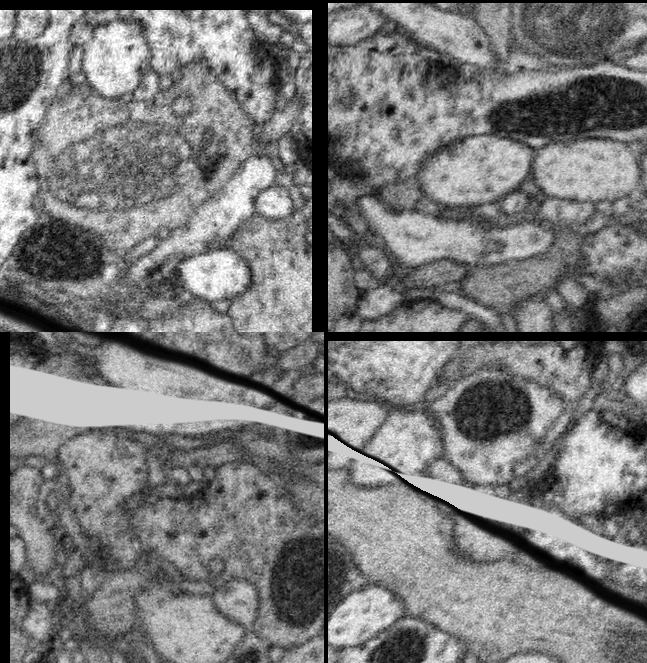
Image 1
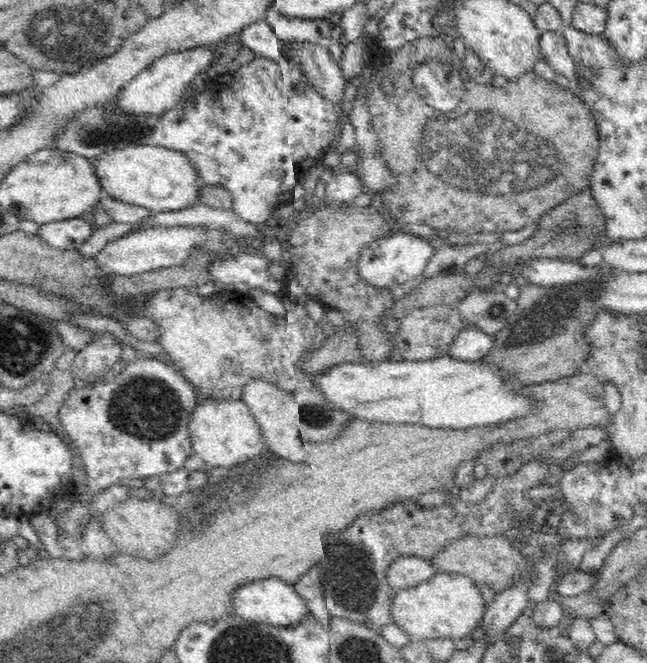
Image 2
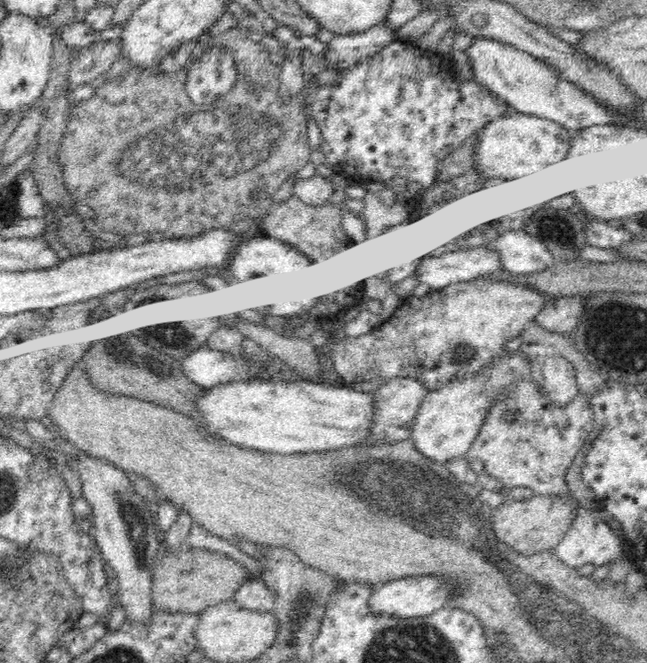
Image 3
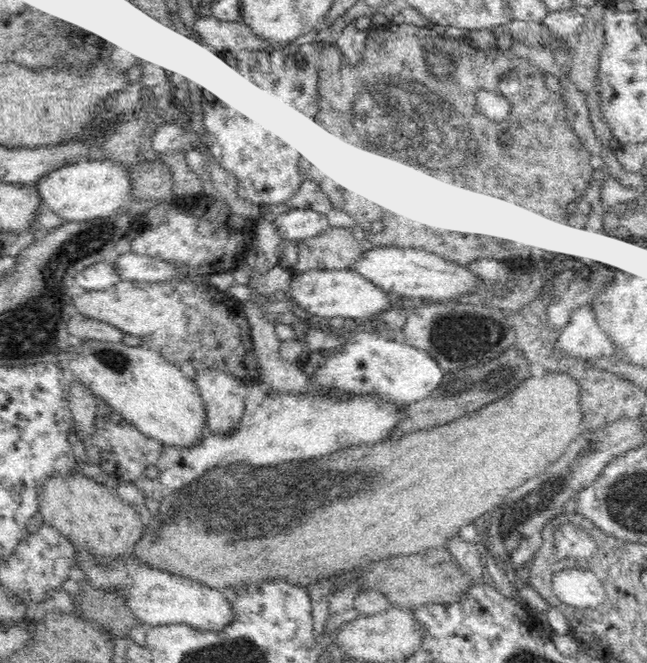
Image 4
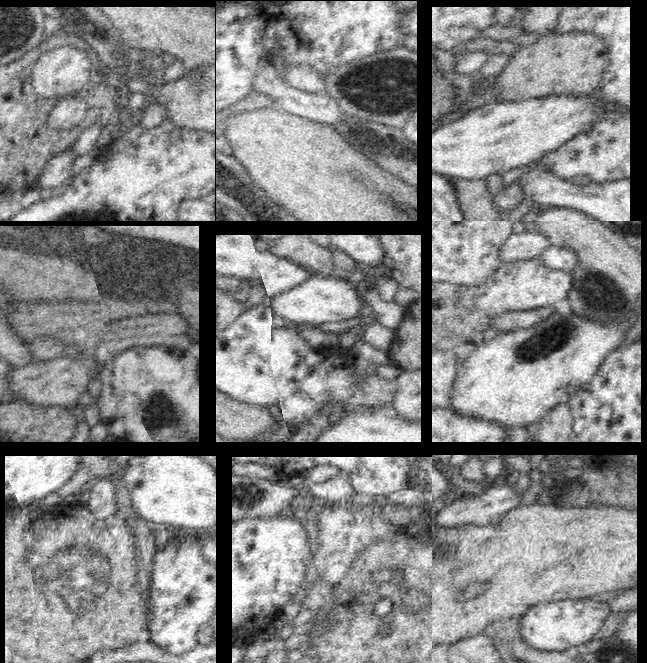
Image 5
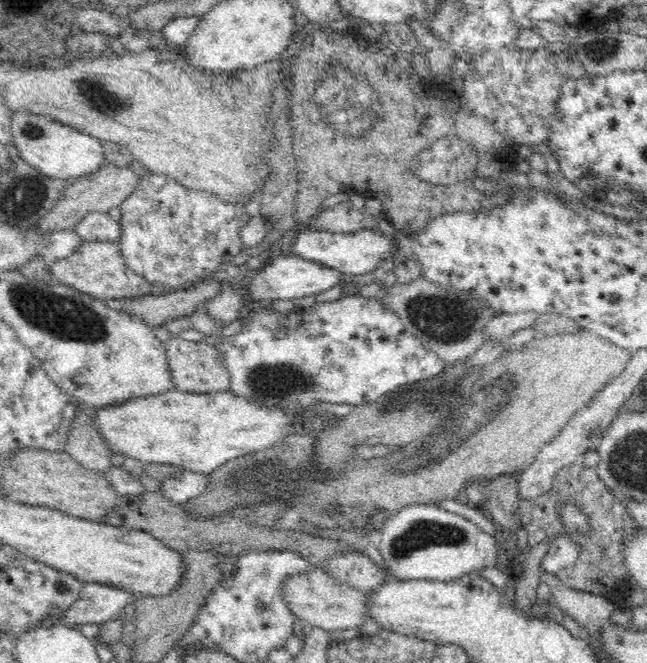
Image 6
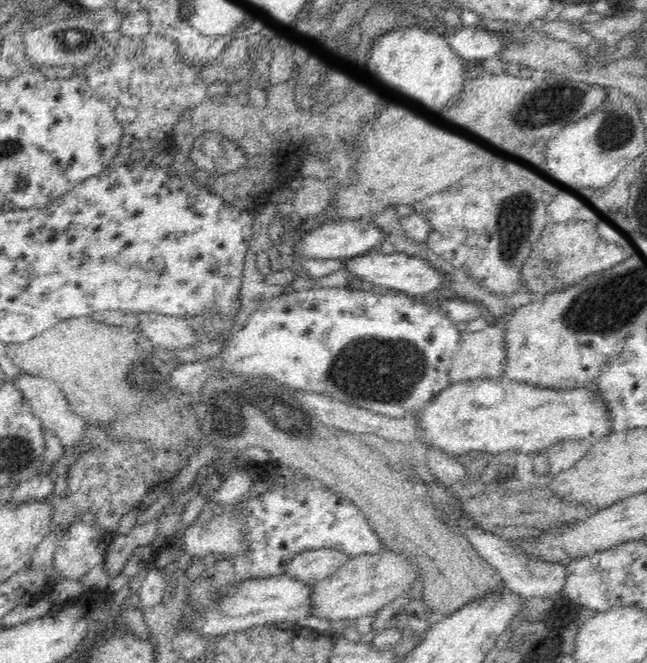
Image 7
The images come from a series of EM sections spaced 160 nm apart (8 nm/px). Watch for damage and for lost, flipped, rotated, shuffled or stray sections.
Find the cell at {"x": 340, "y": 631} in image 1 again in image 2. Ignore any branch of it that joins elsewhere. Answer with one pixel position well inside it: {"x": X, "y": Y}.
{"x": 271, "y": 602}

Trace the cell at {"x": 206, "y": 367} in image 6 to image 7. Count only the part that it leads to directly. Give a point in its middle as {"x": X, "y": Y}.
{"x": 481, "y": 355}

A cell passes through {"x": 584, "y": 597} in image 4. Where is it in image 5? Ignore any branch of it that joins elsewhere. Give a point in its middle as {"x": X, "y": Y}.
{"x": 67, "y": 112}

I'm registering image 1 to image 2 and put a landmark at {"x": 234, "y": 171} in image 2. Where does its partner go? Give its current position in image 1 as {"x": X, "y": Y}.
{"x": 414, "y": 161}

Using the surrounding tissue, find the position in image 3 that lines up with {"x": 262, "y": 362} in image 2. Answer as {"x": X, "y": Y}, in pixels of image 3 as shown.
{"x": 389, "y": 365}

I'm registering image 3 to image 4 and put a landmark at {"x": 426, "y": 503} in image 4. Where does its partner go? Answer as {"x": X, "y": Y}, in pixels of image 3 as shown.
{"x": 215, "y": 497}

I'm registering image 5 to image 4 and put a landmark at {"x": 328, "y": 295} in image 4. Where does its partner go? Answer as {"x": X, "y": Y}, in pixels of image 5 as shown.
{"x": 303, "y": 304}

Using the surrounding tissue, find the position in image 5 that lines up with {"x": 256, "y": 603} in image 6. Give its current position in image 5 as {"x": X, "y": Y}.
{"x": 160, "y": 397}

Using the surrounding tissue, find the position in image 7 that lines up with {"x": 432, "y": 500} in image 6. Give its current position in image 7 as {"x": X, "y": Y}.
{"x": 218, "y": 495}

